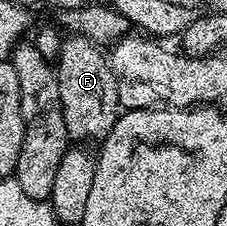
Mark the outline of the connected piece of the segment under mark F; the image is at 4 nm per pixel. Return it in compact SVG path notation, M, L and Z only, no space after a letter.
M72 33L63 40L54 66L58 97L62 97L62 117L66 121L69 140L76 145L87 144L87 139L104 140L122 114L118 85L112 67L108 64L107 54L97 44L91 43L85 35Z

